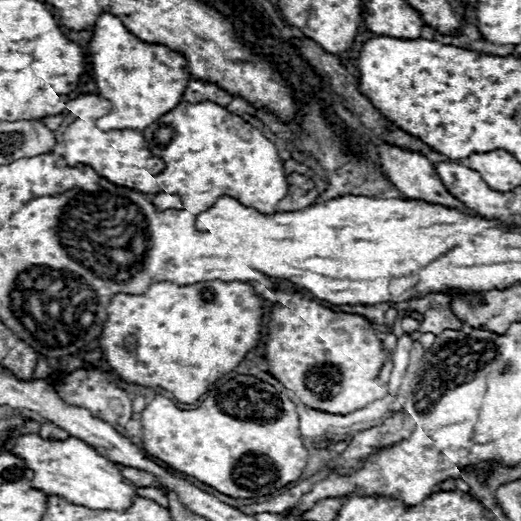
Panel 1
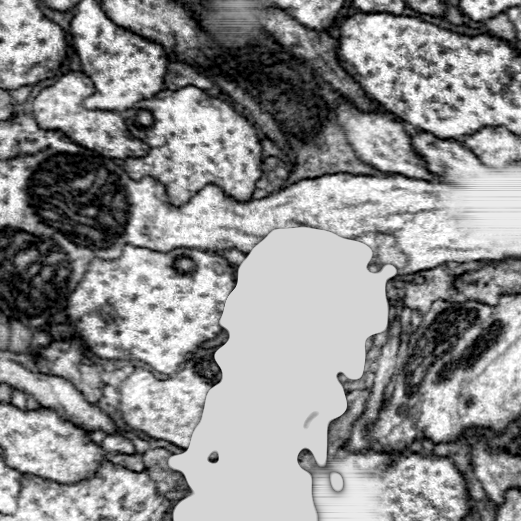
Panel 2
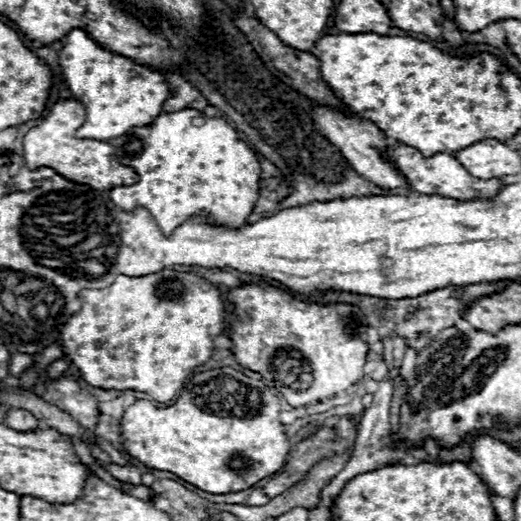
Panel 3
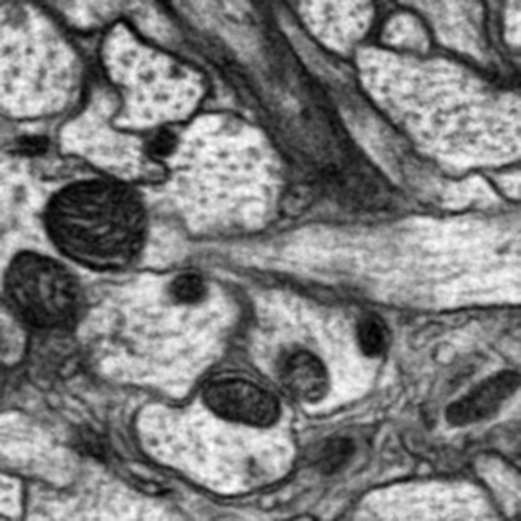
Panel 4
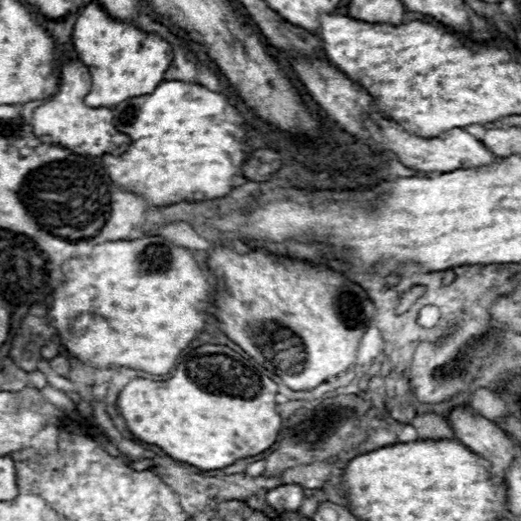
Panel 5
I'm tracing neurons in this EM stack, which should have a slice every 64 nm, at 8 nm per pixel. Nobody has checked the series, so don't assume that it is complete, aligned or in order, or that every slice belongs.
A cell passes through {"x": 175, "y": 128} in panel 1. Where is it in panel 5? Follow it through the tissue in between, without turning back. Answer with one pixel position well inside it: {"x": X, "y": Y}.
{"x": 175, "y": 152}

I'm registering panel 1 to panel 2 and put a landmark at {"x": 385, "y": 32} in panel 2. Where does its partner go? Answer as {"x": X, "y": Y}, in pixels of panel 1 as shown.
{"x": 400, "y": 55}

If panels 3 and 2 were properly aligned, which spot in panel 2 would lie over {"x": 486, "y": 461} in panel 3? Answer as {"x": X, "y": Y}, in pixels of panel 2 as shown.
{"x": 472, "y": 453}

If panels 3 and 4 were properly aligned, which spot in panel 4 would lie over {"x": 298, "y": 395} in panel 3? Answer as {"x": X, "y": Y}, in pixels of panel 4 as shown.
{"x": 313, "y": 403}

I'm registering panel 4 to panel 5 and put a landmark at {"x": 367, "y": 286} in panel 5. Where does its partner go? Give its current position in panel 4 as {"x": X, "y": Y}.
{"x": 385, "y": 316}

